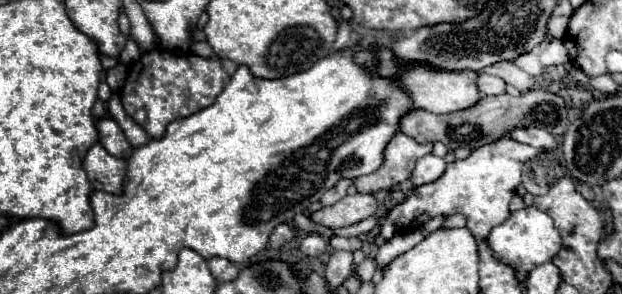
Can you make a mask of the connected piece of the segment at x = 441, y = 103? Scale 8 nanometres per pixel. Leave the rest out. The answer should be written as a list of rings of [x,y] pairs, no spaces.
[[[409,66],[405,70],[405,78],[401,78],[401,86],[409,90],[415,108],[433,112],[433,114],[451,114],[457,110],[465,110],[475,106],[481,100],[481,92],[477,88],[477,74],[437,74],[437,70],[429,70],[427,66]]]

